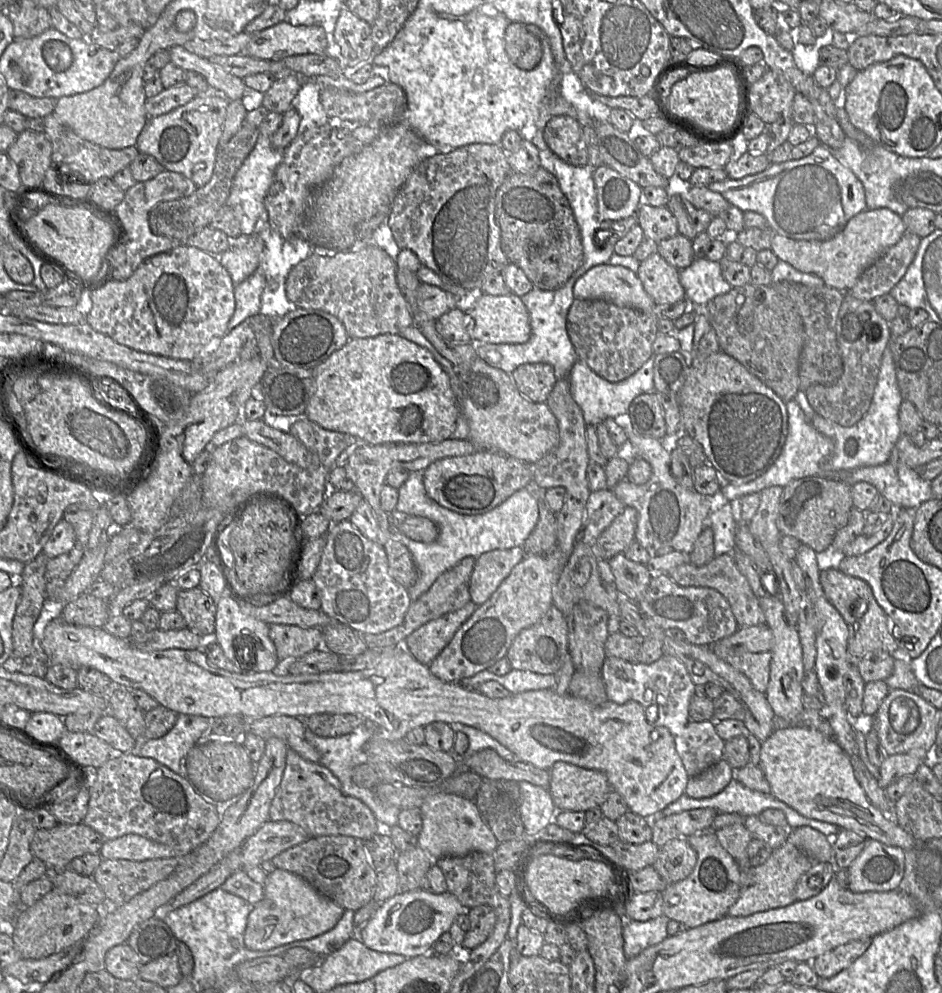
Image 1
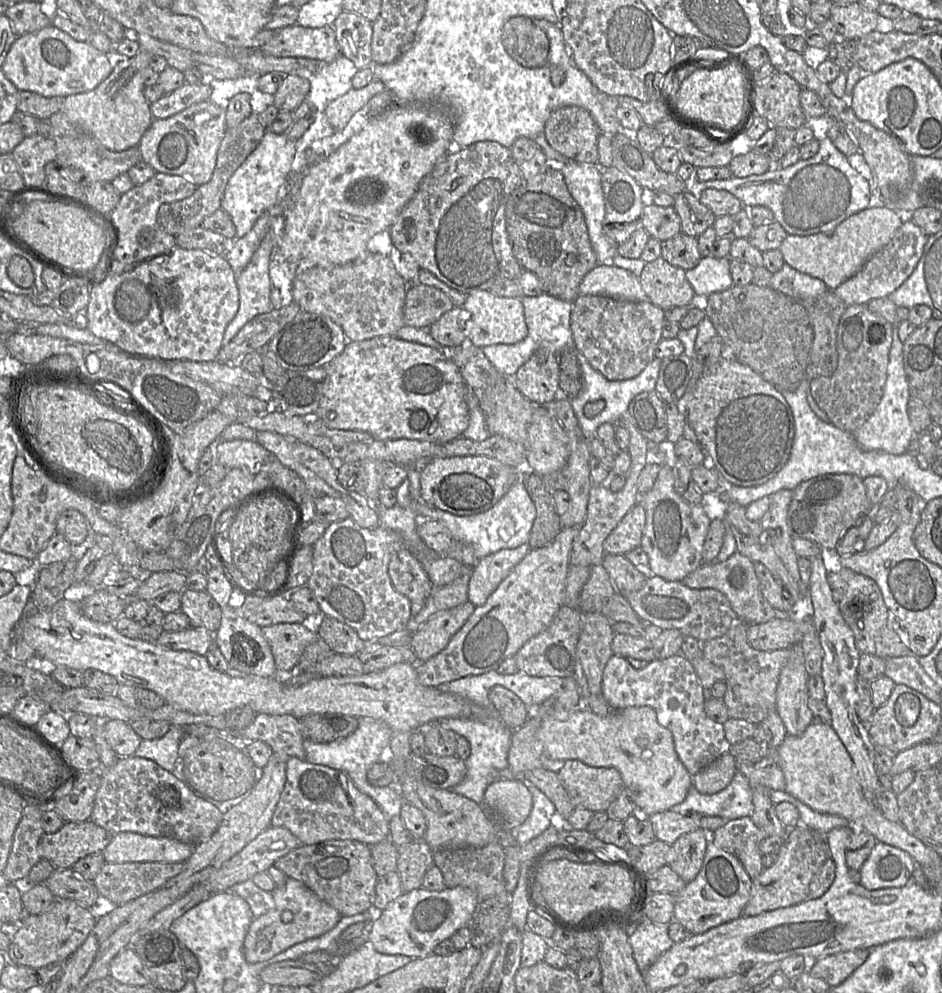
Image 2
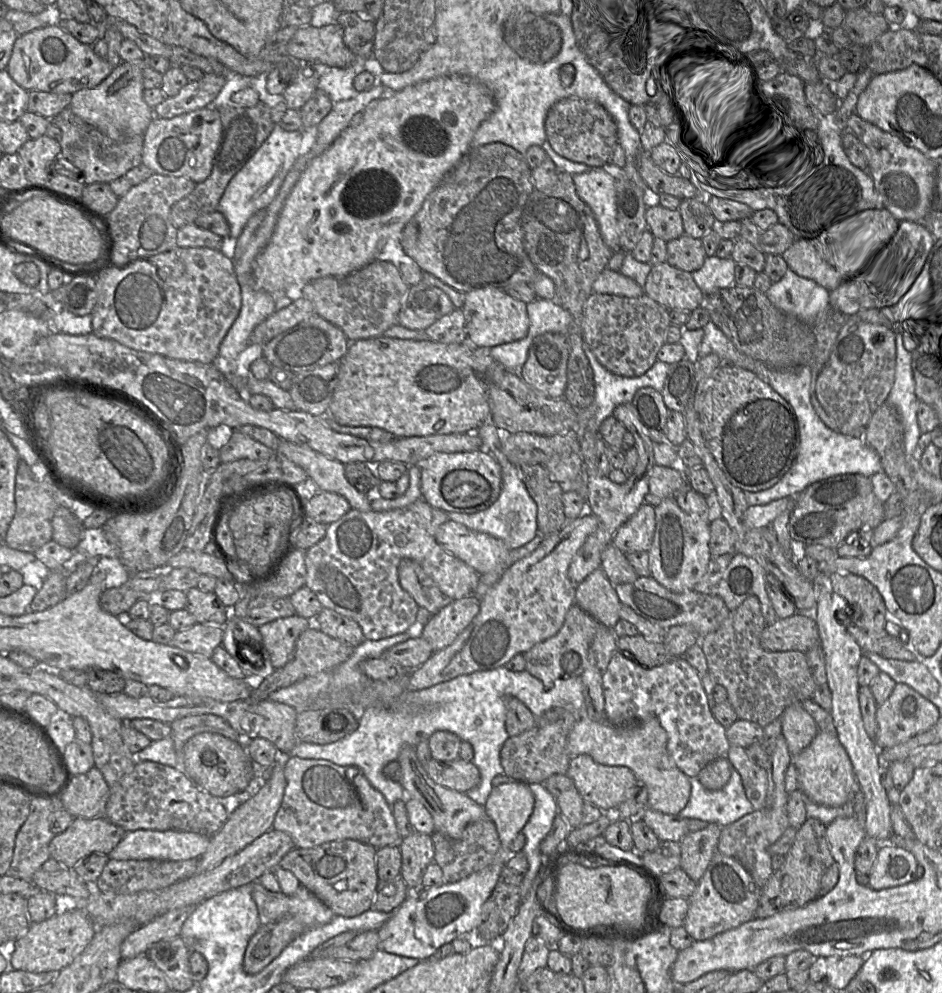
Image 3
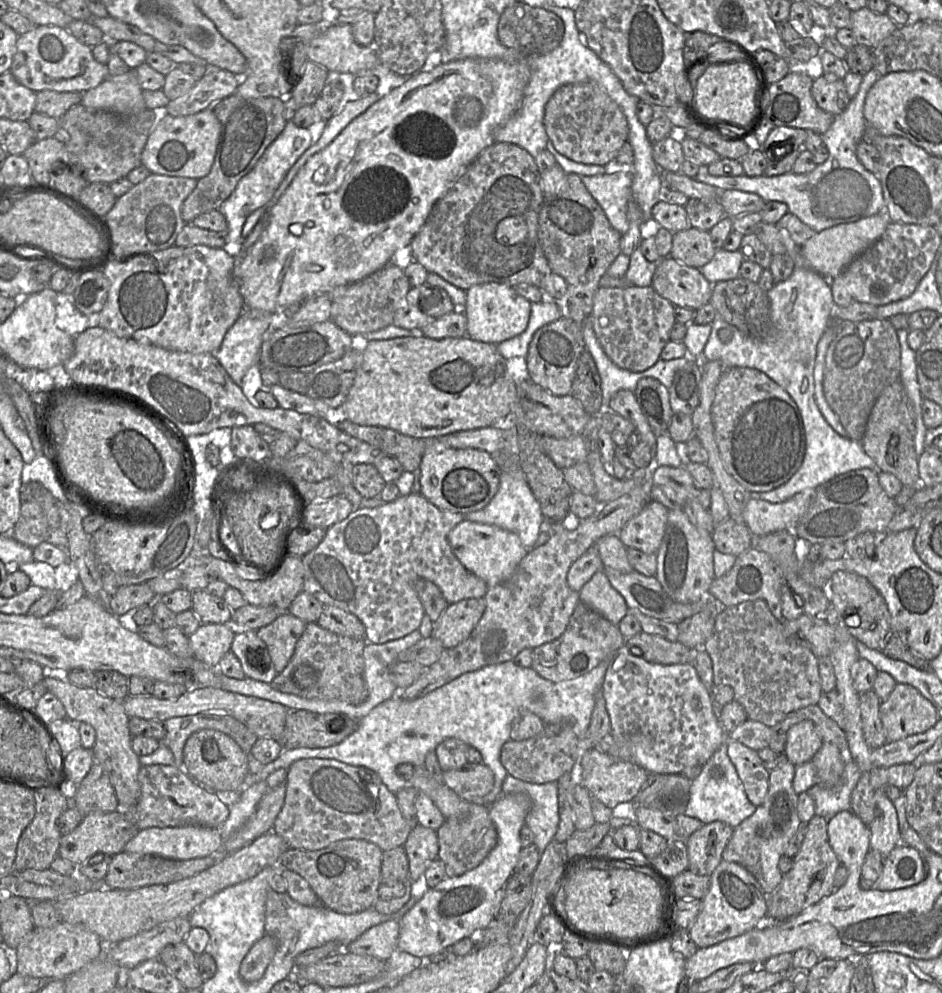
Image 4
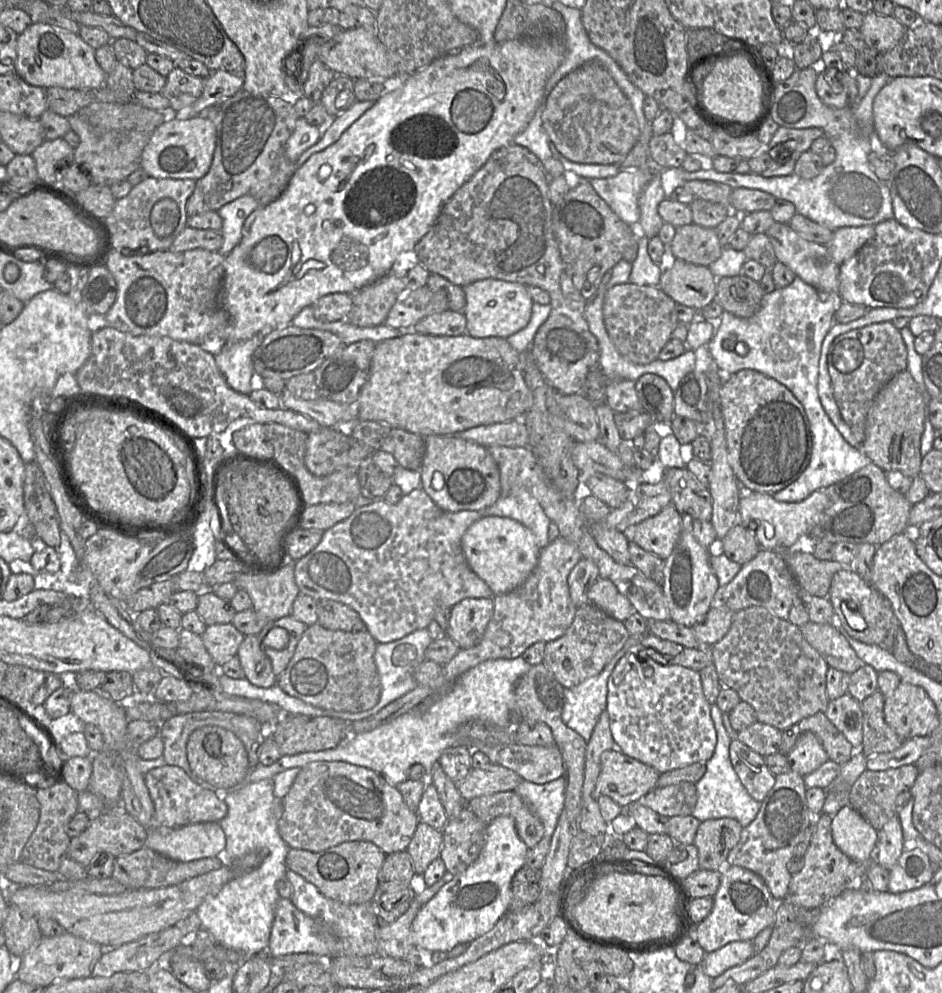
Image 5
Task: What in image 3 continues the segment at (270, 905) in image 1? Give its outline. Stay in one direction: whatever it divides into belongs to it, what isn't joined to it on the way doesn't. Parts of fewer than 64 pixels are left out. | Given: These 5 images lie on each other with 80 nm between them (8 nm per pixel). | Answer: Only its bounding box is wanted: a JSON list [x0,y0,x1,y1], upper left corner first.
[243,886,335,975]

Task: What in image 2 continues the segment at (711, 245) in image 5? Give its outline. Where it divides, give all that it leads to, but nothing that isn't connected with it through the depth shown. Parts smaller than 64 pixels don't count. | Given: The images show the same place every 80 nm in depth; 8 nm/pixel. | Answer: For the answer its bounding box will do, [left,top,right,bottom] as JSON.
[661,233,701,271]

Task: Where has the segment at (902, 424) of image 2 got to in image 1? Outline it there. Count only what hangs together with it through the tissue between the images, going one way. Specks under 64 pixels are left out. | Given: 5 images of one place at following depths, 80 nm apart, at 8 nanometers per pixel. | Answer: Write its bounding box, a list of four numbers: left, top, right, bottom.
[809,344,903,473]

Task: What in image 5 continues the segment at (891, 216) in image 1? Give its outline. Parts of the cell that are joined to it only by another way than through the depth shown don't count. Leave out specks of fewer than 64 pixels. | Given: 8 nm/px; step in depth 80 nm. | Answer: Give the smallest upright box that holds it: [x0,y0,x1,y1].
[824,225,875,265]

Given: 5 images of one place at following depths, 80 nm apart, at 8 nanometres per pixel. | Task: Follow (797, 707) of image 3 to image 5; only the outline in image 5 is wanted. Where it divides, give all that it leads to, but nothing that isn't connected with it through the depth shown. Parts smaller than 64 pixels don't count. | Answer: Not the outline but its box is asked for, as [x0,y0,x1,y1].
[786,732,829,776]

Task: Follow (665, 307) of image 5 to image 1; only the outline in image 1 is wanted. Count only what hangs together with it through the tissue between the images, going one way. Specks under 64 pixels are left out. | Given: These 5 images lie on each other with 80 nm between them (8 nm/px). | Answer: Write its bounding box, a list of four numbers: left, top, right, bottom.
[566,299,659,383]

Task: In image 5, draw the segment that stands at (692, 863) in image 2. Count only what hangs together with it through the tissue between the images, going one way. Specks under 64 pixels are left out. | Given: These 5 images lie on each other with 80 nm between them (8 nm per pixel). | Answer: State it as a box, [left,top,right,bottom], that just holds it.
[693,818,742,871]

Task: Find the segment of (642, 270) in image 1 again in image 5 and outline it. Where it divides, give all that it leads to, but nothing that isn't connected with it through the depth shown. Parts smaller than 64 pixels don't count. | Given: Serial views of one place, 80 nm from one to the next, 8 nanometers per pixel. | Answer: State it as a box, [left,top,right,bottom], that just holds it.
[659,259,717,311]

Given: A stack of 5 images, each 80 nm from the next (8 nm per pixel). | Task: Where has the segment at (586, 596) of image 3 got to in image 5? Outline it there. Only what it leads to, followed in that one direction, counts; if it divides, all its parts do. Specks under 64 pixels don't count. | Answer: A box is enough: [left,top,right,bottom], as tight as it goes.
[588,576,636,622]

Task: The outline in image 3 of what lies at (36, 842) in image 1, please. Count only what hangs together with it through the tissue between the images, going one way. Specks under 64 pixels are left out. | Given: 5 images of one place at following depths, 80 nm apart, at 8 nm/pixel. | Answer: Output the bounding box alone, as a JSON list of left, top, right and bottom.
[49,816,126,869]

